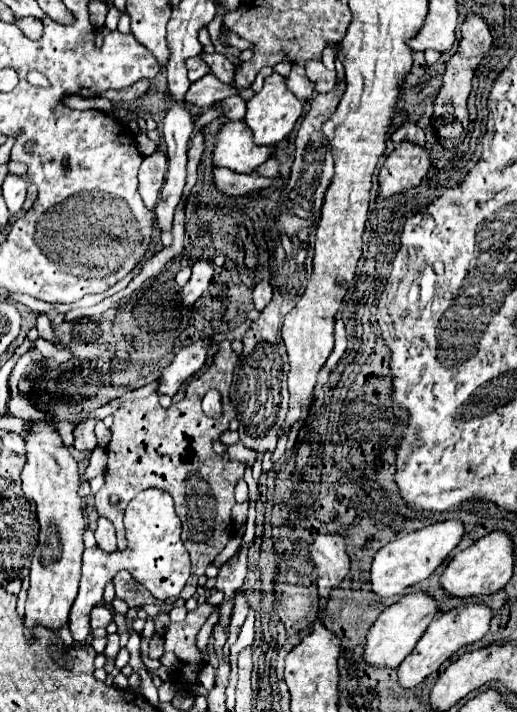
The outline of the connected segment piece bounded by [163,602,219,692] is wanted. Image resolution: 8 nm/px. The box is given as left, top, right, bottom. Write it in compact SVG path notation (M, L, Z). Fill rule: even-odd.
M199 604L193 612L187 612L187 618L183 622L171 622L165 630L165 652L173 652L181 666L175 670L177 682L181 688L193 692L199 686L199 676L205 666L203 652L197 648L197 632L205 624L211 612L215 612L219 606L213 604Z

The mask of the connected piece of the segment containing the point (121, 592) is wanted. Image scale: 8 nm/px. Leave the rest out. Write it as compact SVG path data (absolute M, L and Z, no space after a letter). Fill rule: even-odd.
M119 572L119 574L113 578L113 584L115 584L117 598L123 600L129 608L145 606L145 604L157 604L157 606L163 604L161 600L153 598L153 596L147 592L147 588L143 588L143 584L135 582L129 572Z

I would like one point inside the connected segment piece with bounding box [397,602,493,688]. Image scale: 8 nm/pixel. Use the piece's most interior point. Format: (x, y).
(467, 623)

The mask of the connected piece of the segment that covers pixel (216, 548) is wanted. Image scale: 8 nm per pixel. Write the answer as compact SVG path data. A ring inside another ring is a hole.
M228 340L220 342L219 347L217 358L226 358L224 355L227 355L227 360L215 360L209 370L205 370L197 380L191 380L181 402L161 408L159 396L153 394L149 398L125 400L123 406L113 414L115 422L111 426L111 442L107 446L109 464L105 472L105 484L93 496L93 504L101 516L115 524L117 548L121 551L127 548L123 526L125 508L135 494L149 486L161 488L173 496L175 512L183 524L181 540L191 554L193 568L207 568L233 534L233 486L243 476L245 466L229 460L227 452L217 454L213 450L213 442L219 440L225 430L229 430L229 422L237 416L229 398L229 390L239 358ZM211 388L219 390L223 396L223 416L217 420L205 416L201 410L201 400ZM113 494L119 496L117 504L111 502Z

